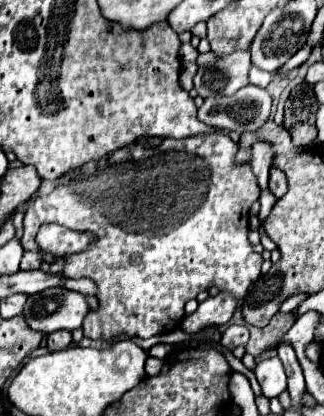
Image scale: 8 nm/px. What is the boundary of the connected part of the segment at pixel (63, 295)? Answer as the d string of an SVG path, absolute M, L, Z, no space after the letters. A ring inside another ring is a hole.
M50 287L30 297L22 315L30 329L48 335L58 329L74 331L82 327L82 319L88 311L90 307L82 293L64 287Z

